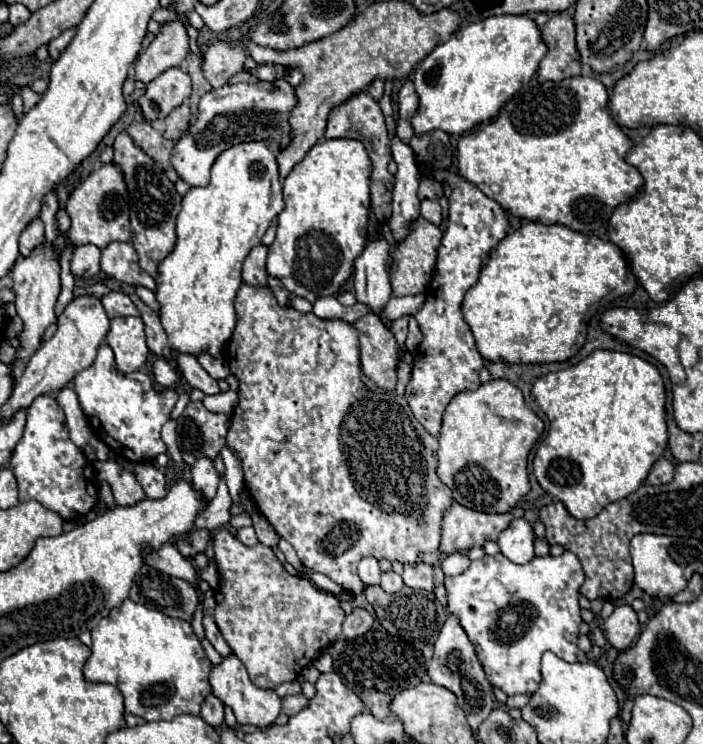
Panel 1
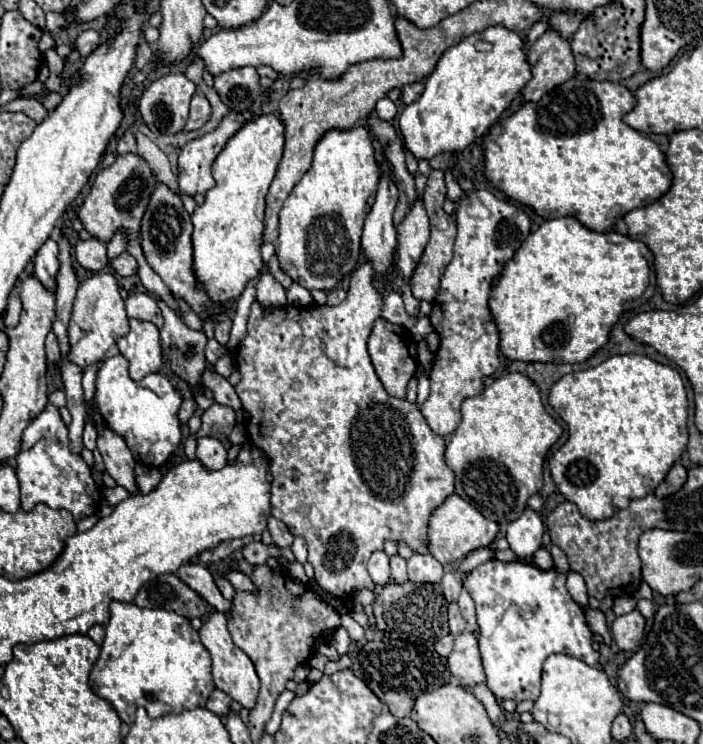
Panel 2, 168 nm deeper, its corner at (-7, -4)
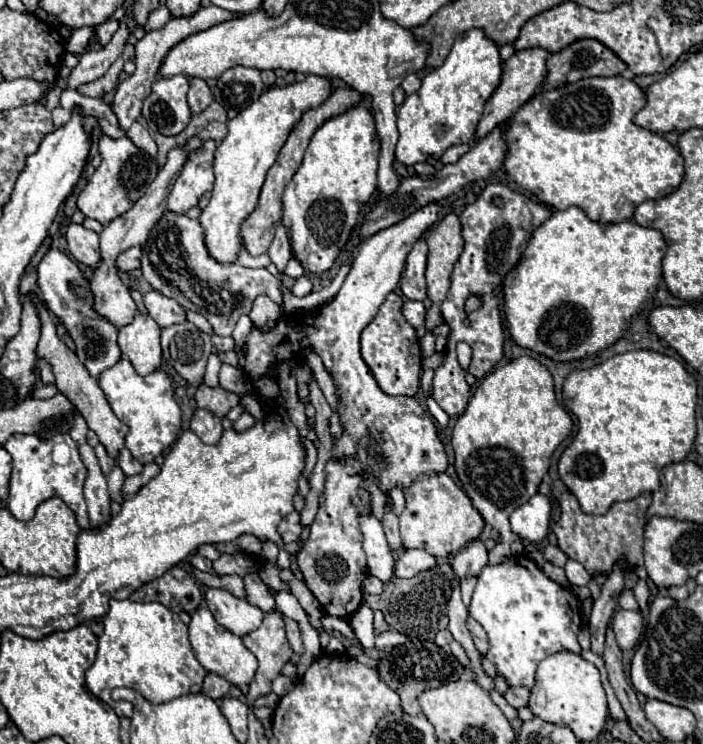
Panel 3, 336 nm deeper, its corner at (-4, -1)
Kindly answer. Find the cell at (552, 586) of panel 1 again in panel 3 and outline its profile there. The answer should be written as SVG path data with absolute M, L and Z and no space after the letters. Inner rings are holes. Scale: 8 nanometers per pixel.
M526 555L484 567L478 575L468 613L486 629L490 639L488 659L508 685L524 685L530 689L542 659L564 649L572 653L582 651L576 641L580 629L578 597L570 589L548 579Z

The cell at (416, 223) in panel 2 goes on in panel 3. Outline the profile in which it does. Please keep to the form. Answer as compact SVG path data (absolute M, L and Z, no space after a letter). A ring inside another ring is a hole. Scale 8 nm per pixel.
M420 239L414 243L408 261L406 261L406 269L402 273L400 279L400 289L404 293L404 297L414 299L414 301L424 301L426 299L426 255L428 255L428 247L426 241Z

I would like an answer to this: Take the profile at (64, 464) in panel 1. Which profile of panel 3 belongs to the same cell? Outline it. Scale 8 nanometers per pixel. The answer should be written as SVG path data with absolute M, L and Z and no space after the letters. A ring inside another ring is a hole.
M14 433L6 441L6 451L12 455L12 477L10 477L10 493L6 499L8 511L18 519L18 521L30 521L36 513L36 507L50 499L50 497L60 497L66 501L66 505L76 513L76 519L82 529L90 529L88 521L88 511L86 511L86 501L84 501L84 481L86 481L86 467L80 459L78 445L70 435L52 435L46 439L38 439L36 435L22 435ZM66 443L70 447L70 459L68 463L58 463L54 461L54 447Z

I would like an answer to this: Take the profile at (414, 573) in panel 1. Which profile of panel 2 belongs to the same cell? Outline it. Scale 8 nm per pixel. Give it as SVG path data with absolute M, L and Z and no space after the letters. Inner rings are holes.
M413 554L407 560L407 568L411 582L439 584L443 578L443 566L431 554Z

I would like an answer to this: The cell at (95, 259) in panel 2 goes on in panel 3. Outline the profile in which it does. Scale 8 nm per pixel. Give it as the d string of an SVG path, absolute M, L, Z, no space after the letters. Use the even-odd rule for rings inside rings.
M70 223L66 231L68 251L78 263L88 267L96 267L100 263L100 247L98 247L98 233L86 229L84 225Z

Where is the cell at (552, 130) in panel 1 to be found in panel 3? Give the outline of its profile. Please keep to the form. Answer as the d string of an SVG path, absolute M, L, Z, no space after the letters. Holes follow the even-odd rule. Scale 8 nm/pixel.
M588 77L552 91L536 93L504 127L504 137L508 141L504 167L508 177L522 189L534 193L540 203L554 209L576 205L598 223L620 223L630 219L640 203L664 197L668 191L678 189L684 179L684 159L680 151L664 137L634 125L632 119L644 105L646 93L626 77Z

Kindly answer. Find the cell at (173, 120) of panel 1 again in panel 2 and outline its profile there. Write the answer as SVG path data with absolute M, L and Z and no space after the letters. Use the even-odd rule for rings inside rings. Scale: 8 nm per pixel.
M195 94L193 100L191 100L191 112L189 112L189 118L187 118L187 124L185 124L183 132L199 130L201 126L205 126L209 116L211 116L211 106L209 106L207 98L201 96L201 94Z

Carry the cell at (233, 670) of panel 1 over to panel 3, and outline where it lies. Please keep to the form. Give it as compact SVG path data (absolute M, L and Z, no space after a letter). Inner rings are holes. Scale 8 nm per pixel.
M198 607L196 613L192 615L192 621L188 625L190 629L190 645L192 645L192 651L196 655L196 659L200 661L200 665L206 669L206 671L214 671L218 675L222 675L224 679L228 679L230 683L234 685L240 685L242 693L248 691L248 685L256 673L256 667L258 667L258 661L256 657L244 647L242 639L236 637L234 633L226 631L220 623L216 623L214 615L210 613L210 609L206 607Z

